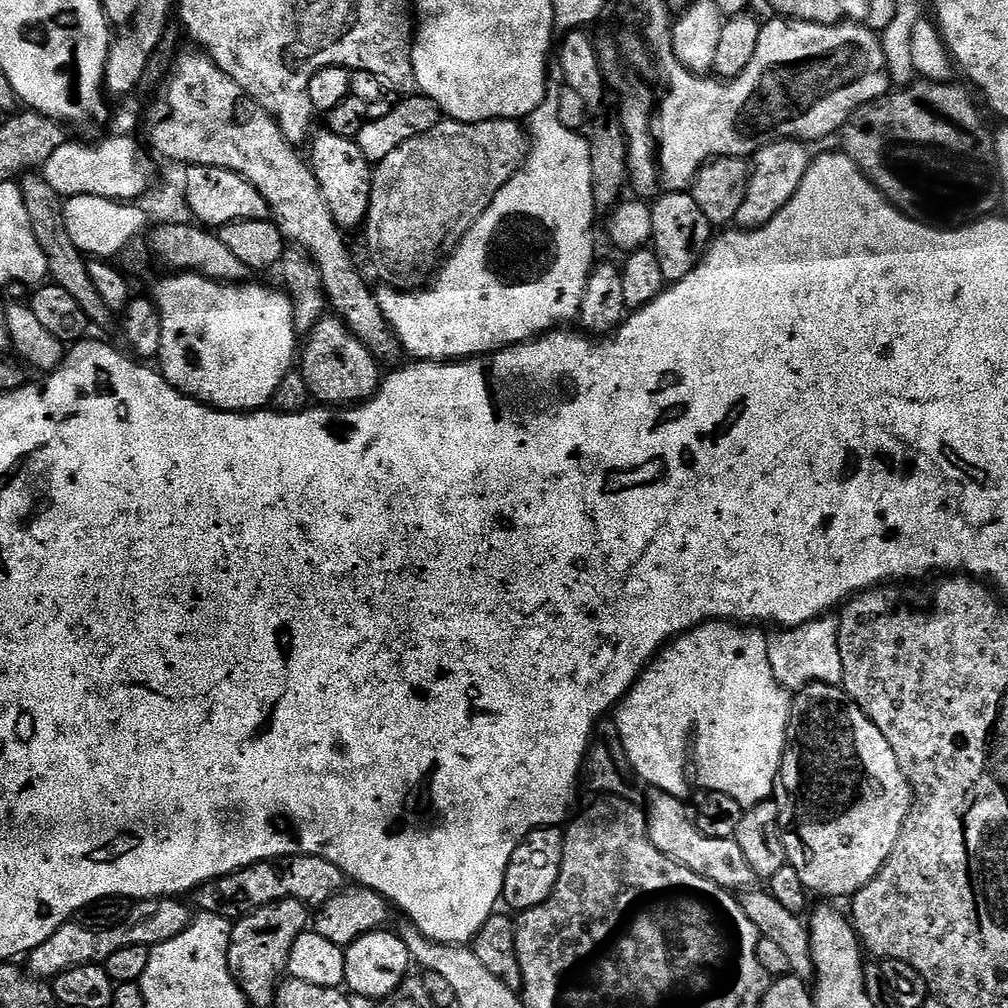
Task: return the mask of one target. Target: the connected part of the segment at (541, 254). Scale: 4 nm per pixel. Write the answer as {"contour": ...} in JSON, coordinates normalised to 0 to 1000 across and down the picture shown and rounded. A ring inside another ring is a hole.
{"contour":[[[546,89],[540,94],[539,101],[522,116],[522,134],[526,140],[524,153],[520,163],[494,188],[494,192],[486,200],[486,204],[470,220],[470,224],[456,237],[456,243],[439,259],[438,265],[432,271],[431,277],[420,288],[394,288],[384,284],[374,289],[373,300],[383,315],[385,324],[393,330],[397,344],[402,350],[406,349],[410,358],[432,357],[434,359],[451,359],[466,357],[470,353],[487,353],[489,349],[497,349],[509,341],[520,341],[523,337],[530,337],[542,329],[555,326],[563,317],[570,318],[575,312],[577,292],[581,288],[583,273],[588,268],[587,258],[587,221],[591,218],[593,207],[589,200],[589,185],[585,177],[585,145],[582,138],[575,131],[562,129],[554,117],[555,90]]]}

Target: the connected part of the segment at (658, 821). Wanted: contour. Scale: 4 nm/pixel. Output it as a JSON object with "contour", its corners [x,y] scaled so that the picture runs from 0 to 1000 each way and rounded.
{"contour":[[[654,784],[644,785],[641,797],[641,813],[643,814],[643,830],[661,851],[688,863],[696,871],[708,875],[714,881],[723,883],[742,883],[747,880],[748,870],[744,855],[740,855],[740,847],[736,847],[736,839],[732,839],[729,831],[704,831],[692,823],[689,813],[685,809],[678,793],[666,790]]]}

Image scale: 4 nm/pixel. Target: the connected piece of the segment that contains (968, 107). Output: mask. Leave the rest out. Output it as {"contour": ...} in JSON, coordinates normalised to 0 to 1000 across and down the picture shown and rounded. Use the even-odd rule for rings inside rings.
{"contour":[[[906,81],[900,85],[890,86],[882,90],[880,95],[872,95],[870,99],[864,99],[859,105],[855,105],[843,116],[840,123],[835,128],[837,135],[836,154],[843,156],[850,167],[860,175],[861,180],[880,196],[883,202],[886,202],[890,208],[897,211],[898,214],[904,214],[907,218],[916,218],[917,221],[926,224],[948,224],[953,221],[952,214],[960,220],[967,220],[973,216],[979,215],[988,205],[994,201],[994,185],[992,184],[992,174],[988,164],[988,150],[984,140],[985,132],[980,131],[976,124],[976,119],[972,116],[972,111],[968,108],[966,100],[960,96],[961,88],[959,86],[951,87],[951,82],[942,83],[923,83],[920,81]]]}

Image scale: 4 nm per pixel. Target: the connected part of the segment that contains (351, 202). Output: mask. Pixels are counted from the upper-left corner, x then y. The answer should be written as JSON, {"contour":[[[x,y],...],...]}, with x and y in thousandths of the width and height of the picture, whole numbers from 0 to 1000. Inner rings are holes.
{"contour":[[[318,129],[313,135],[313,132],[308,139],[308,144],[310,143],[308,162],[312,177],[315,177],[319,196],[323,196],[323,204],[327,208],[327,213],[331,215],[331,220],[338,228],[356,227],[365,217],[370,164],[363,157],[363,153],[359,153],[352,139],[344,139],[324,129]]]}

